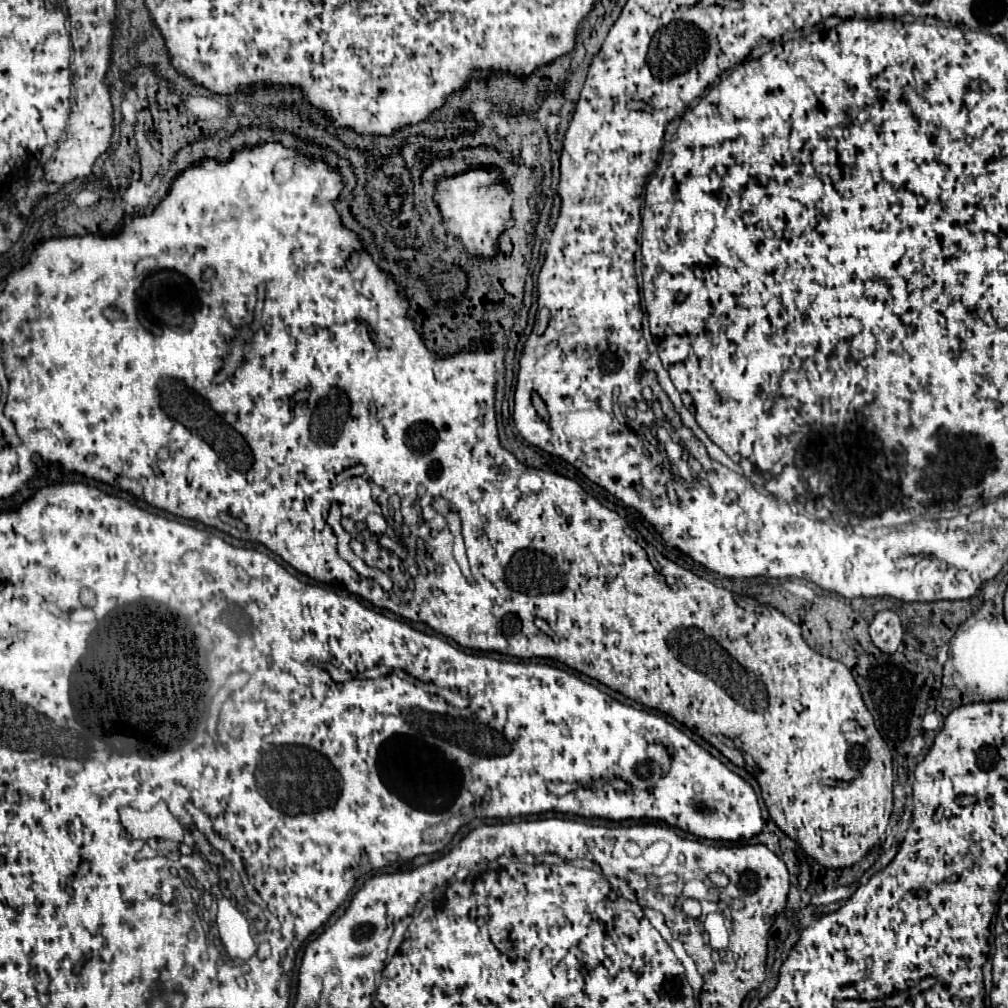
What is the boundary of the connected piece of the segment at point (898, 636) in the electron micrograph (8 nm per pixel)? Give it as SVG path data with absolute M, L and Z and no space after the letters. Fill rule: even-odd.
M891 610L877 612L873 622L869 624L869 634L871 634L873 644L881 652L893 654L899 648L899 644L903 642L903 626L901 626L899 616Z

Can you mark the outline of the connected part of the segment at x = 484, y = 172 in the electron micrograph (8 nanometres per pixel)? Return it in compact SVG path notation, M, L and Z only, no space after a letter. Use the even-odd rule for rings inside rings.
M497 168L469 170L467 174L439 180L435 198L445 216L447 230L455 234L471 254L495 254L497 236L513 228L513 220L509 220L509 192L497 184Z

